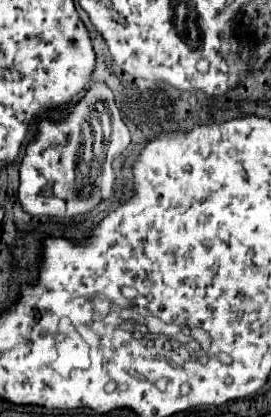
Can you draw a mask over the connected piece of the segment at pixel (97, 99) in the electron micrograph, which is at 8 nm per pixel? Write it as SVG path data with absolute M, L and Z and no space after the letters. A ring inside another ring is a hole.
M105 82L93 84L63 120L51 122L51 118L43 116L19 166L19 200L23 210L31 216L57 218L73 218L93 210L99 200L113 194L115 174L111 162L129 142L129 130Z

